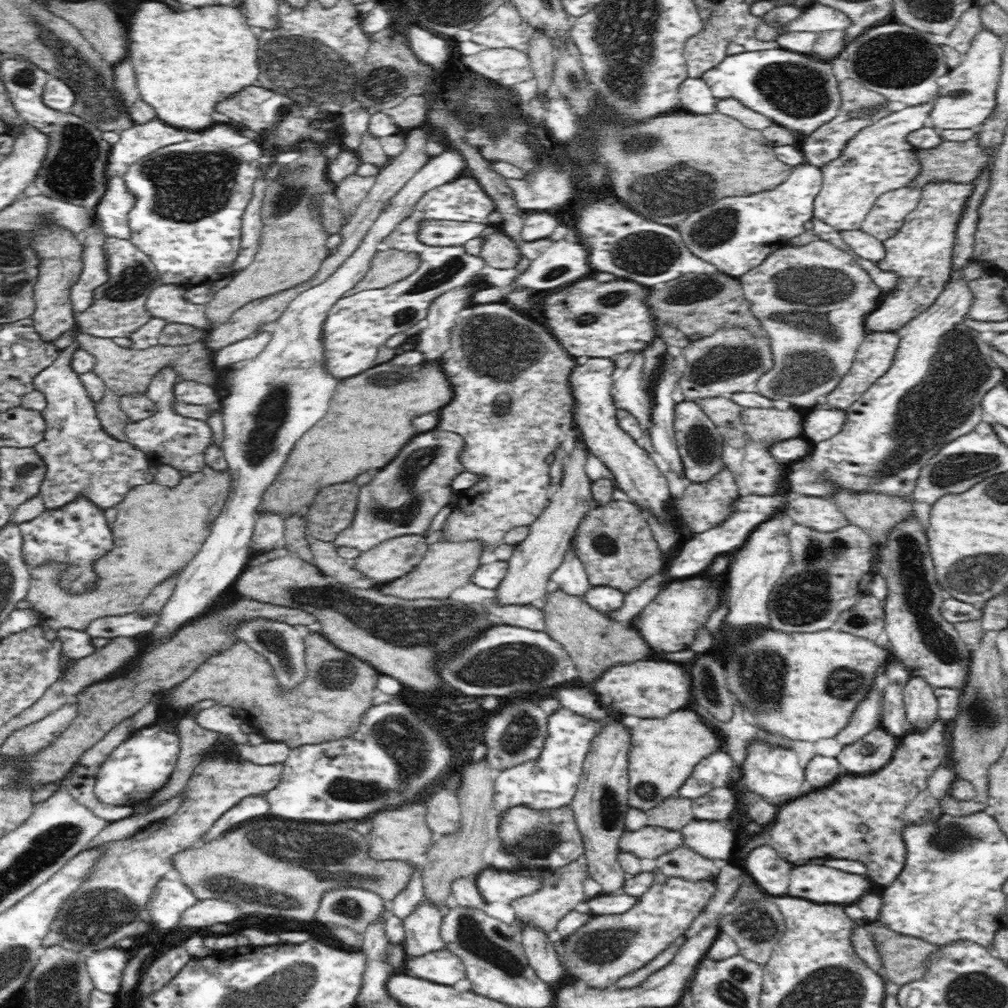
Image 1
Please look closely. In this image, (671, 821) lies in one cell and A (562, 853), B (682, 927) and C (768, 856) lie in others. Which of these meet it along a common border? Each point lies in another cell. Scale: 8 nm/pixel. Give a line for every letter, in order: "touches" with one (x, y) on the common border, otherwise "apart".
A: apart
B: apart
C: apart

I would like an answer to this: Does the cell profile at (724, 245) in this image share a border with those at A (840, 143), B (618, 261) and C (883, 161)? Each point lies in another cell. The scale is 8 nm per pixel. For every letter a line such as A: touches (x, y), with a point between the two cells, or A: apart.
A: touches (805, 158)
B: touches (693, 252)
C: touches (818, 192)

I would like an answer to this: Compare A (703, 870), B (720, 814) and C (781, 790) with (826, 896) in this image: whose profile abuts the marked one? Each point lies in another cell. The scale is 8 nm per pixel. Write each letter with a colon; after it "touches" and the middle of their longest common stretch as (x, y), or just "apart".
A: apart
B: apart
C: apart

